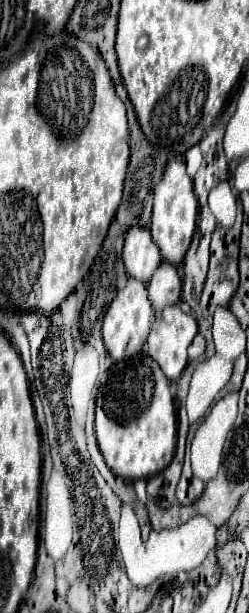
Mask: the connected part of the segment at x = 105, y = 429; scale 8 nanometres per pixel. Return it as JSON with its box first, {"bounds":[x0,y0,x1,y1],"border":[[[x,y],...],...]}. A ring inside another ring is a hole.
{"bounds":[95,354,177,480],"border":[[[145,354],[115,362],[109,370],[107,382],[101,384],[97,392],[97,408],[95,408],[95,428],[97,428],[97,442],[101,454],[115,476],[137,480],[149,478],[169,466],[175,452],[177,442],[177,414],[173,396],[169,392],[169,380],[161,374],[161,368]]]}

